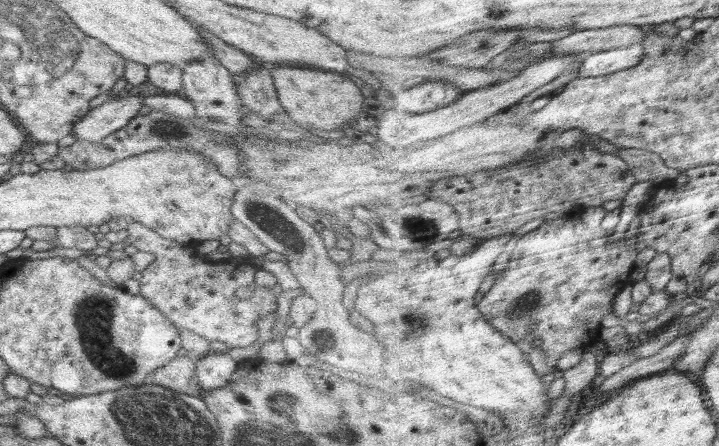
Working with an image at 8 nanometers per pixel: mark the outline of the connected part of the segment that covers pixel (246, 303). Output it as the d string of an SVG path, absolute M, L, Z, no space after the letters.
M128 217L114 218L108 221L108 226L112 232L126 230L128 237L125 239L125 244L134 246L138 250L151 252L155 256L155 260L144 269L141 274L140 295L144 299L149 300L154 308L157 308L176 328L189 330L194 334L198 334L205 338L208 342L218 341L222 343L225 349L244 348L250 346L258 339L257 322L260 318L277 310L278 305L275 301L275 295L270 292L270 289L258 286L254 289L250 299L239 299L234 292L238 288L248 287L254 284L254 275L258 270L258 266L253 263L253 257L233 257L229 260L206 262L204 256L195 251L190 253L186 251L185 245L160 236L142 224L136 223Z

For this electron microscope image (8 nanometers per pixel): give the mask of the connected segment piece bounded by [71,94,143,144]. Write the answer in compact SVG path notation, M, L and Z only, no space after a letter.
M122 94L108 99L99 107L89 110L82 120L79 120L71 133L78 141L88 141L96 144L115 130L124 128L138 114L143 105L143 96Z

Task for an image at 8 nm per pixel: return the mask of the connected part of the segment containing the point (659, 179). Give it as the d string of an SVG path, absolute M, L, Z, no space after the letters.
M619 148L619 156L629 164L640 182L660 184L681 175L681 171L670 168L657 152L648 149Z

